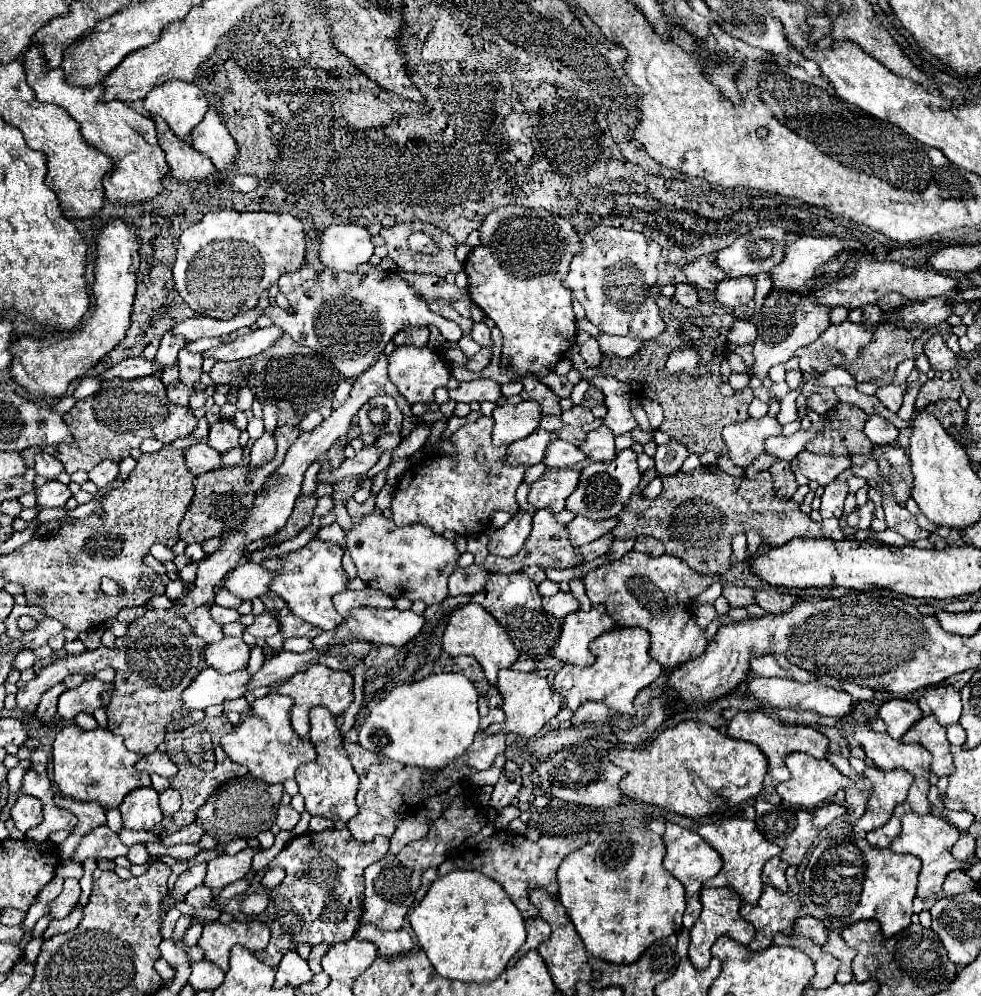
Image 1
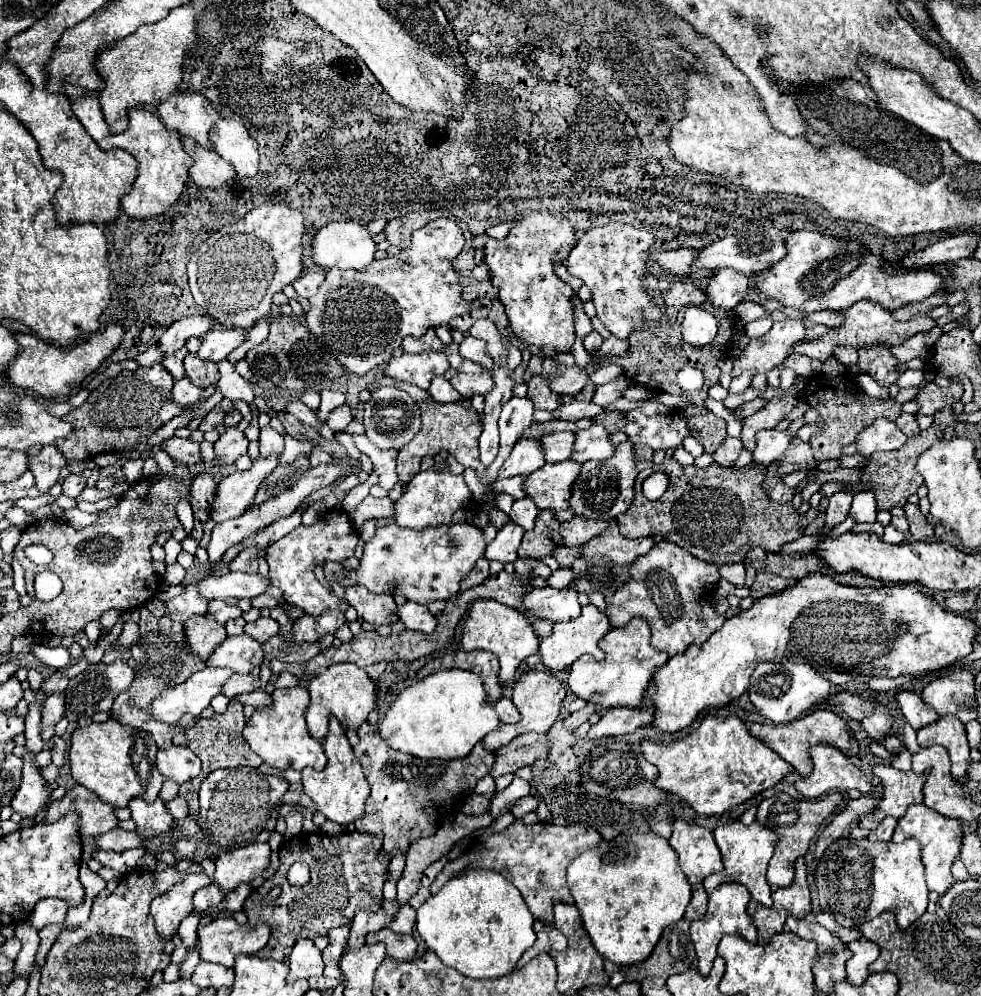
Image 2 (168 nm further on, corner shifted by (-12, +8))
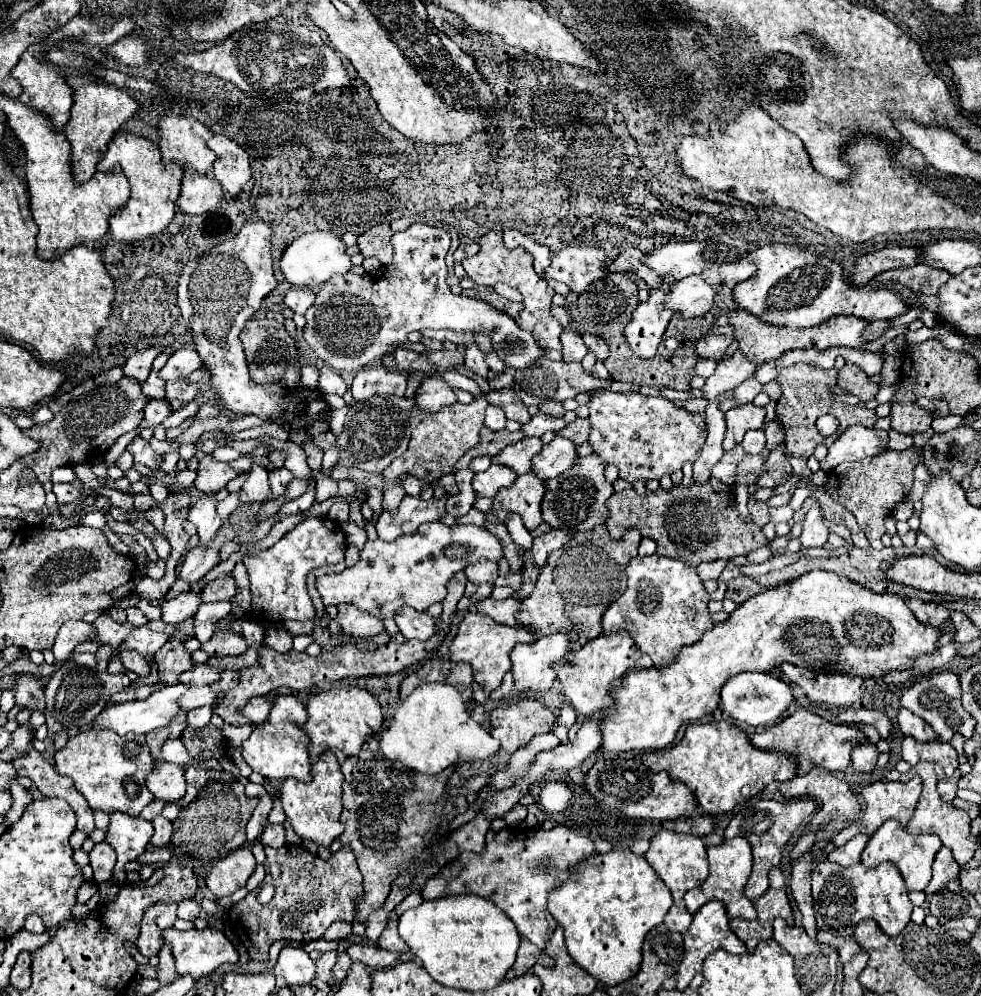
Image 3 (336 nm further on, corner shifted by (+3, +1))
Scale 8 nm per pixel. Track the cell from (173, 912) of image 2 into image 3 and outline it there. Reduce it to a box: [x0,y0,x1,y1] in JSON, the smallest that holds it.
[135,903,177,957]

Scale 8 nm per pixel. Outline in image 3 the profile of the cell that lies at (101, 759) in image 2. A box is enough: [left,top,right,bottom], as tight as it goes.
[55,731,155,817]

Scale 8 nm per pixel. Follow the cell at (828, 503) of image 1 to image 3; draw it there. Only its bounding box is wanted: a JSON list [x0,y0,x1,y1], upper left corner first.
[801,505,829,547]

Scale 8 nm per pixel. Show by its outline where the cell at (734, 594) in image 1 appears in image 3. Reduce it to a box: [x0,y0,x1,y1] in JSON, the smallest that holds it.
[697,561,725,581]

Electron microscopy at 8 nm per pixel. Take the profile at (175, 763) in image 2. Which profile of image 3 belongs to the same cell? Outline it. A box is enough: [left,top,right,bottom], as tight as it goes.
[145,761,187,801]

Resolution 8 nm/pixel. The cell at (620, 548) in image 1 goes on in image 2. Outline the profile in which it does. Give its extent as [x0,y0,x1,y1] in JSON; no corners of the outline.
[568,520,654,596]

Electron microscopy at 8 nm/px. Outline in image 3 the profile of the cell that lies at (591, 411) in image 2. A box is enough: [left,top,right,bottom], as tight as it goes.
[521,413,567,437]

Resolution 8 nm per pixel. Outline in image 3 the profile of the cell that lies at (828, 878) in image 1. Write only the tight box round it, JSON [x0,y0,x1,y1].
[811,861,911,937]

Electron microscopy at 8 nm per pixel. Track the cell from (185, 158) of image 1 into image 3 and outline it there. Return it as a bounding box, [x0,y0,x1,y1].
[179,167,223,215]

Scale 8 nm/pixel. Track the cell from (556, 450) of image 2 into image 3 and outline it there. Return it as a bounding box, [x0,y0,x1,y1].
[493,437,545,473]

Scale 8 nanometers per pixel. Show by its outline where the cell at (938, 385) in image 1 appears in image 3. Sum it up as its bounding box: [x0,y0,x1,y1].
[891,403,933,433]

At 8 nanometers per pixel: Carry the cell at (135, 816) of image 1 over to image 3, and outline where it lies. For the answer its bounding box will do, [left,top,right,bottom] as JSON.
[105,813,153,885]

